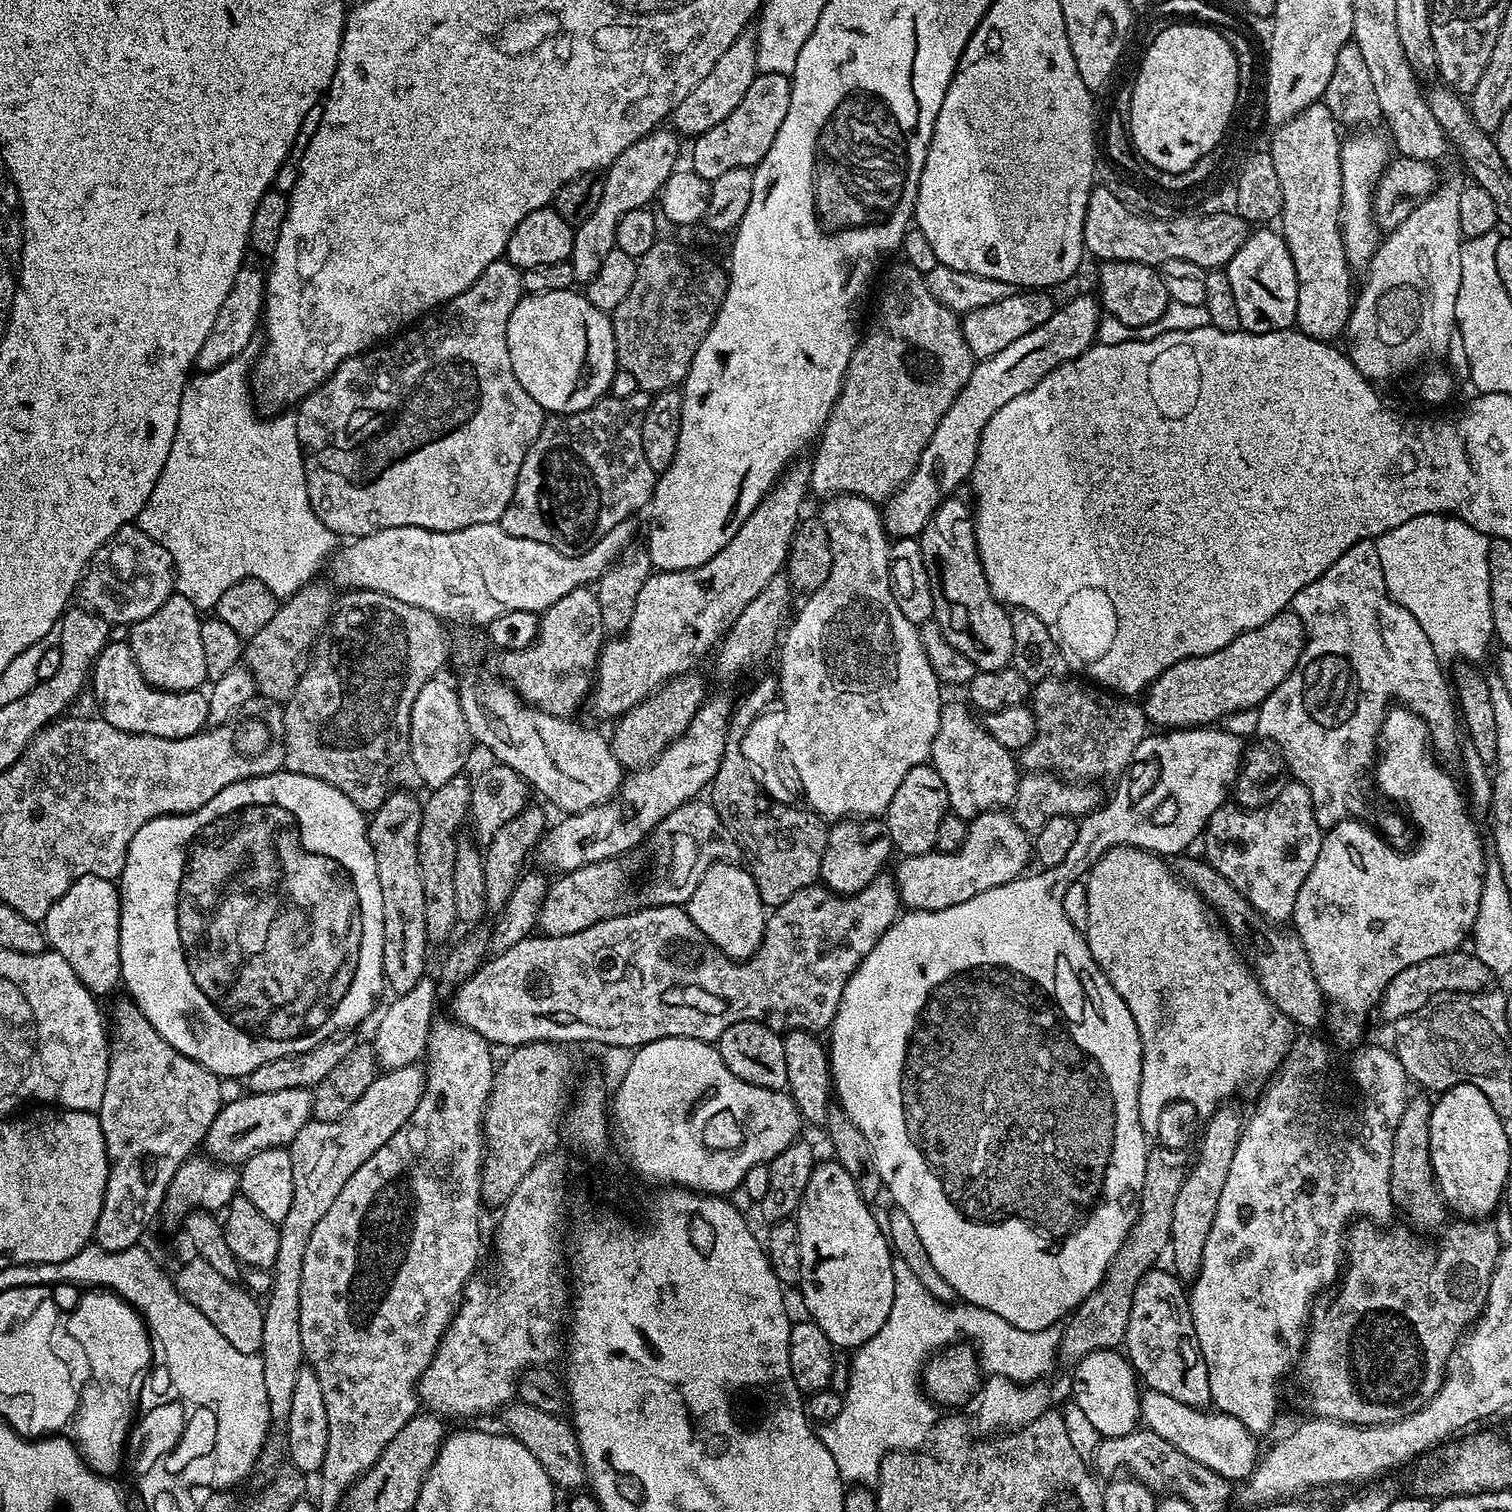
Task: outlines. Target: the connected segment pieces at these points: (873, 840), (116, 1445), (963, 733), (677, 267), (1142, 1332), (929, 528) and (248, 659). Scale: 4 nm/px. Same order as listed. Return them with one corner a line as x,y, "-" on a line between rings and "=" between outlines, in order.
845,818
835,821
828,830
828,845
822,854
819,883
840,896
862,891
885,871
884,863
894,856
888,825
880,818
=
86,1391
77,1401
78,1417
75,1423
76,1449
84,1464
96,1475
105,1478
116,1473
126,1456
129,1433
134,1424
136,1402
139,1393
131,1392
92,1392
=
947,701
941,707
938,733
931,744
929,759
942,782
946,783
949,809
958,817
971,820
985,811
1007,807
1017,793
1020,768
1013,751
990,735
965,703
=
657,239
654,246
639,257
638,275
633,289
610,314
614,330
617,367
633,375
637,387
649,394
679,387
688,376
690,362
698,346
709,332
721,308
728,289
728,275
723,265
718,266
702,253
674,240
=
1156,1266
1145,1271
1144,1275
1140,1277
1138,1286
1132,1295
1130,1318
1126,1326
1122,1348
1137,1377
1144,1384
1148,1383
1147,1387
1151,1391
1167,1394
1177,1402
1186,1402
1186,1406
1195,1408
1207,1409
1212,1404
1210,1374
1198,1346
1198,1334
1194,1330
1190,1296
1175,1272
1171,1270
1163,1272
1160,1266
=
953,494
941,502
938,510
926,522
926,526
919,534
922,558
928,563
928,577
930,590
934,598
932,615
938,626
941,627
945,640
973,663
981,672
1002,670
1012,663
1014,654
1014,630
1009,609
994,598
990,586
986,582
986,574
982,570
982,562
976,545
976,525
974,512
964,500
959,500
959,495
=
309,582
303,584
294,595
287,597
277,607
274,618
270,618
270,622
266,622
266,626
262,626
262,630
258,630
258,634
247,637
246,643
244,644
242,664
243,667
251,672
256,683
256,691
261,697
263,695
265,696
265,701
286,702
290,699
292,691
296,689
296,683
300,681
300,676
303,674
304,669
308,667
310,653
317,643
316,635
319,632
321,635
325,631
330,619
330,609
334,604
334,595
332,596
333,589
327,583
325,583
326,585
316,583

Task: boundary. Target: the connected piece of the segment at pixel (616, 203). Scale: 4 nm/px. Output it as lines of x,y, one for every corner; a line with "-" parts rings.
661,126
638,142
626,146
626,150
618,154
616,161
608,165
603,173
602,202
598,202
594,214
590,214
586,222
575,225
572,233
570,263
577,285
587,285
588,281
594,278
594,274
598,274
606,254
610,254
610,250
615,248
618,222
622,222
622,214
626,214
626,210
649,207
659,197
660,190
670,178
670,174
677,171
676,159
680,156
680,143
681,137
675,131

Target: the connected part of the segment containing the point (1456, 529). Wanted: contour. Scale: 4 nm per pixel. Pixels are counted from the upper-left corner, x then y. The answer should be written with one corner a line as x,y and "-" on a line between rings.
1422,514
1394,526
1376,540
1378,562
1382,562
1382,578
1386,582
1388,595
1414,616
1418,626
1430,640
1434,654
1447,662
1455,656
1464,662
1480,662
1488,643
1493,643
1492,599
1490,598
1490,566
1488,565
1489,537
1474,530
1466,522
1454,516

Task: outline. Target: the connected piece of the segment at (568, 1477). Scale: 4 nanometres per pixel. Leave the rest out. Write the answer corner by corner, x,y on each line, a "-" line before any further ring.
519,1402
505,1404
502,1415
504,1415
504,1424
508,1427
505,1428
507,1435
522,1442
522,1446
526,1446
526,1450
530,1450
530,1454
534,1454
534,1458
538,1458
542,1470
546,1470
546,1474
552,1479
553,1485
557,1489
576,1488
572,1490
580,1490
585,1487
586,1477
582,1450
578,1446
576,1432
563,1415
538,1410
538,1406

